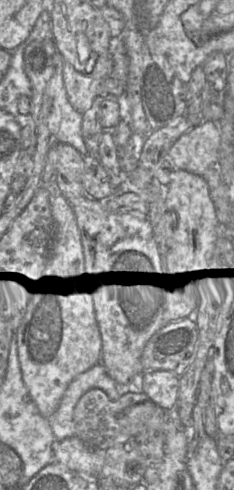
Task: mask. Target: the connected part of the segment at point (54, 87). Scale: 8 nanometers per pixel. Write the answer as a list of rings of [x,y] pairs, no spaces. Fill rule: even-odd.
[[[56,48],[55,71],[46,86],[46,93],[52,99],[47,126],[54,141],[69,144],[84,156],[87,149],[81,133],[82,114],[68,100],[62,77],[63,63],[64,59]]]

